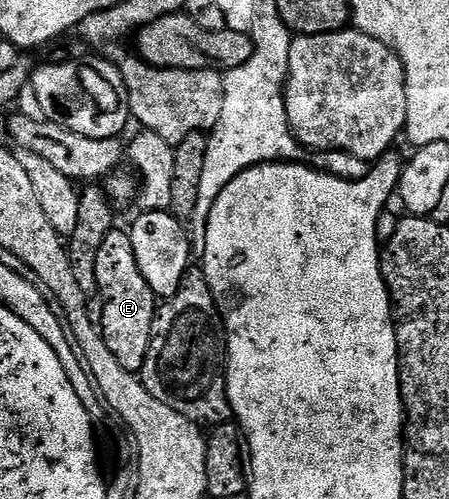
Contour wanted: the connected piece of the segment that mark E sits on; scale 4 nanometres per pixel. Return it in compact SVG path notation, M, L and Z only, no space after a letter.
M125 229L110 230L100 243L96 252L96 284L97 297L102 304L100 329L104 344L108 344L108 352L116 356L120 368L124 368L129 374L138 374L146 363L152 340L156 296L148 280L144 280L140 264L136 264L136 248L132 248L132 240Z

